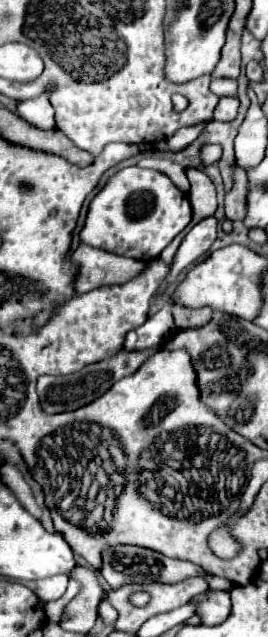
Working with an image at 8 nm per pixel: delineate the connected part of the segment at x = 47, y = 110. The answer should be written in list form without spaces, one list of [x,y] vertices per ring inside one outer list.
[[[53,85],[49,86],[49,90],[44,92],[38,98],[33,100],[23,100],[19,102],[19,108],[17,108],[17,114],[31,122],[33,126],[37,128],[43,128],[43,130],[49,130],[49,128],[55,128],[55,118],[53,118],[53,106],[49,101],[49,92]]]

